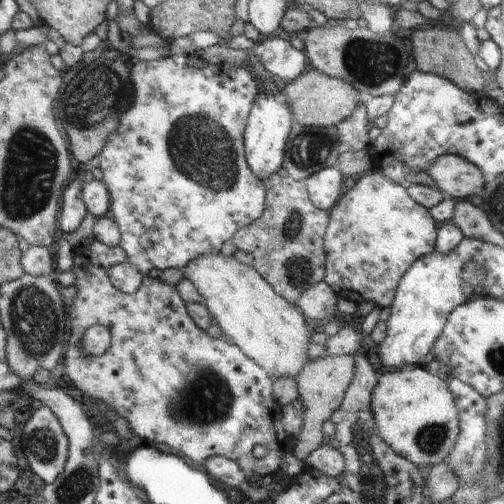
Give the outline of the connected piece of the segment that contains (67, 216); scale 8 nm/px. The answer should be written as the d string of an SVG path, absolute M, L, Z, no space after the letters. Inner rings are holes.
M81 172L74 183L68 186L63 194L63 211L60 212L59 225L64 232L74 232L87 213L87 205L83 201L81 191L83 177Z

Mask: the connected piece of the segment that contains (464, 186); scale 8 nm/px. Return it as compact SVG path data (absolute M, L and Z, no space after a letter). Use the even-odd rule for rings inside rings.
M458 155L439 156L427 173L445 196L470 199L475 194L482 196L486 186L485 176L471 161Z

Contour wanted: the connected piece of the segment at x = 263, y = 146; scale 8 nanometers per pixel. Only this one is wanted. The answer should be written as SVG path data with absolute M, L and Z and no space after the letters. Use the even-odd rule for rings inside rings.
M262 90L256 97L256 108L251 108L252 120L248 123L248 160L252 160L252 172L260 180L276 176L278 169L283 167L287 140L290 138L292 128L292 112L286 108L286 103L278 102Z

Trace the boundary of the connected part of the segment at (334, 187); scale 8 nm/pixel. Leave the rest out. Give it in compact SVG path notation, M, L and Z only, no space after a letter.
M334 166L315 172L304 183L307 185L307 191L316 208L330 212L332 206L336 204L336 200L340 198L342 176L338 170L334 170Z

